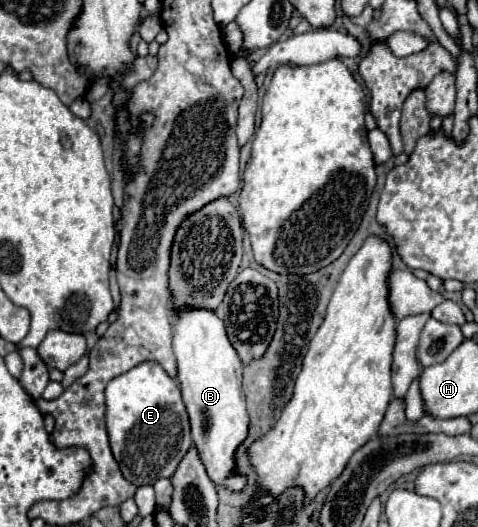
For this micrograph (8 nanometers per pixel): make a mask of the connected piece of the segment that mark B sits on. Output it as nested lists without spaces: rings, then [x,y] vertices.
[[[175,308],[171,310],[171,326],[177,378],[191,420],[193,444],[207,470],[207,476],[215,484],[241,490],[245,486],[245,478],[233,472],[233,454],[247,438],[249,428],[249,414],[245,410],[245,398],[241,390],[243,364],[225,334],[223,320],[213,310]]]

